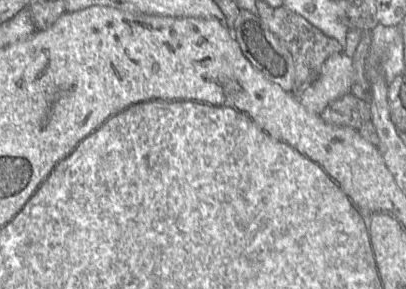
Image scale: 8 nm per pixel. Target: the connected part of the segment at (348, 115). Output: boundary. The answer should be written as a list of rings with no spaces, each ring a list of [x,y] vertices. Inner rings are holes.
[[[351,93],[330,103],[319,116],[327,124],[355,130],[359,130],[371,117],[368,102]]]

